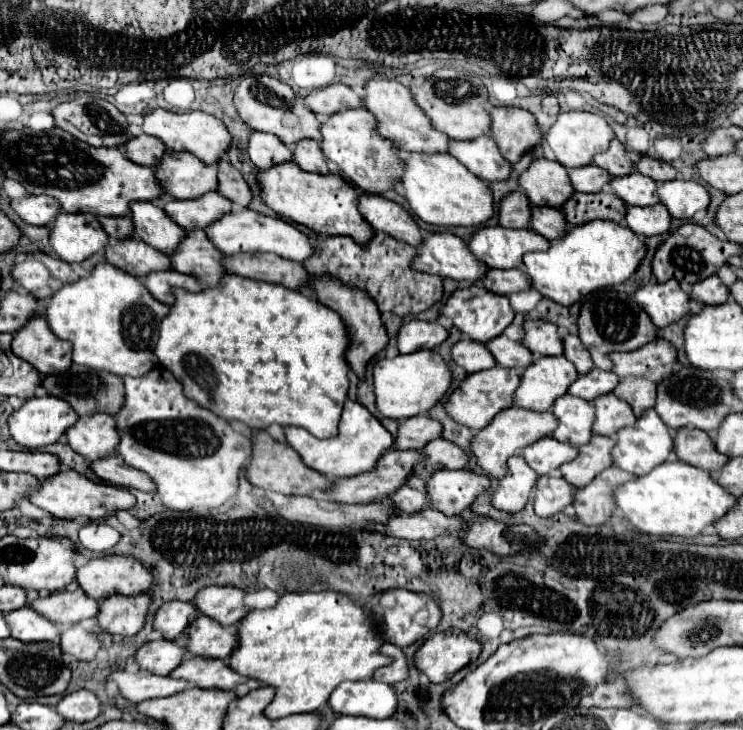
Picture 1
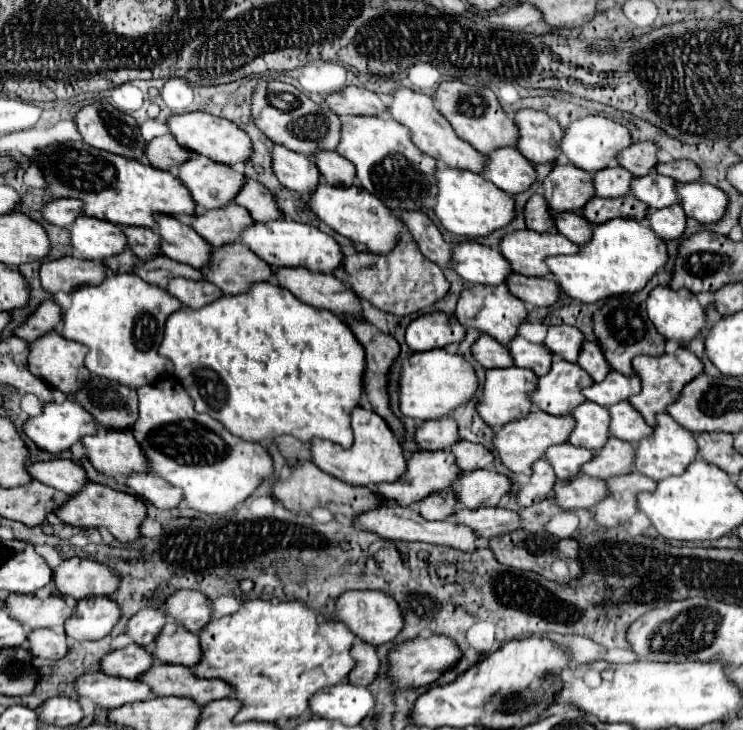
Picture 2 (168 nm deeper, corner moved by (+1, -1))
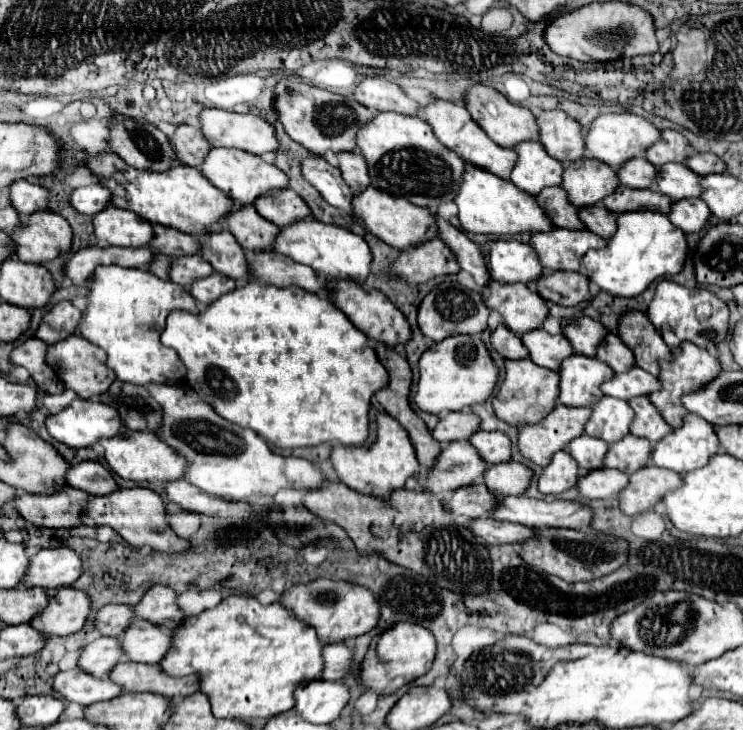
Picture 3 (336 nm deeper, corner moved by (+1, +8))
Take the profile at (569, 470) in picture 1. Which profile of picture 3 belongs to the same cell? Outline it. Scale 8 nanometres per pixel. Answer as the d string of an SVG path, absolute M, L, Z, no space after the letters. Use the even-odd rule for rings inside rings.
M626 435L620 441L610 445L602 461L604 461L604 467L634 473L638 471L638 467L644 467L650 463L650 441L634 435Z

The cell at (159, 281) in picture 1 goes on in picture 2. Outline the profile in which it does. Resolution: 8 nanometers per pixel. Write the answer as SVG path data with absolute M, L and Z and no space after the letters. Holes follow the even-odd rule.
M172 278L166 288L172 296L176 296L184 306L190 308L200 308L206 306L218 298L222 298L222 290L214 288L208 280L186 280L186 278Z

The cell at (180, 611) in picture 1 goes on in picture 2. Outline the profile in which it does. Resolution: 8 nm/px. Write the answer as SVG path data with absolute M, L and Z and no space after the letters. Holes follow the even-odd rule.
M144 608L138 610L124 628L124 634L128 634L136 644L140 646L150 646L154 642L154 638L158 636L158 632L164 626L164 612L162 610L154 610L154 608Z

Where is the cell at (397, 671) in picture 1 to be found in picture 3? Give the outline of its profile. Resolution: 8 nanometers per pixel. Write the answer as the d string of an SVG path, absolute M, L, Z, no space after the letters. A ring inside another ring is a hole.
M330 643L324 647L324 673L322 679L338 681L346 677L354 665L354 647L348 643Z

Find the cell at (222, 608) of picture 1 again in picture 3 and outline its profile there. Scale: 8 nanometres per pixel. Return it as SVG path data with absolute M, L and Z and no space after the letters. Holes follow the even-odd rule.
M154 585L146 591L142 601L134 605L134 613L138 619L146 619L168 629L178 629L186 619L178 607L178 593L168 585Z

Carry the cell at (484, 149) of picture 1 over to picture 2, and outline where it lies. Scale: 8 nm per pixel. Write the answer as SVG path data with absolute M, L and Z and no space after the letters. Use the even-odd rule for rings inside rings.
M498 148L488 154L490 160L486 164L486 178L492 180L500 190L508 194L520 194L530 190L536 182L536 170L516 148Z

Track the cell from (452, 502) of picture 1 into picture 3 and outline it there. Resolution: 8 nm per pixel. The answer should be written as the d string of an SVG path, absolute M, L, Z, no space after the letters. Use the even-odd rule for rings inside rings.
M506 461L498 465L490 465L484 471L484 485L492 495L506 497L506 495L522 495L524 489L530 485L530 469L516 461Z

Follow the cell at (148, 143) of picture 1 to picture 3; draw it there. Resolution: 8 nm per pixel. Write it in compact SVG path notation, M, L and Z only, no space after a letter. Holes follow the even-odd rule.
M178 125L174 135L170 137L170 145L174 147L176 161L190 167L198 167L202 163L202 155L210 151L210 145L206 143L206 139L202 139L198 127L190 125Z

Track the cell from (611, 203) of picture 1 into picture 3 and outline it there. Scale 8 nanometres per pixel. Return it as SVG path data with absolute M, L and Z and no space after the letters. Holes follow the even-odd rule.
M616 187L618 191L606 195L602 199L602 205L610 213L622 213L622 211L658 211L668 213L672 201L666 199L666 195L658 193L656 189L630 189L630 187Z

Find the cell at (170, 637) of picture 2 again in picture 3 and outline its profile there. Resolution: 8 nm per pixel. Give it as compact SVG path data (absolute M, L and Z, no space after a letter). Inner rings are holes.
M134 619L122 637L122 647L126 647L126 659L138 663L160 663L174 643L172 631L154 625L144 619Z

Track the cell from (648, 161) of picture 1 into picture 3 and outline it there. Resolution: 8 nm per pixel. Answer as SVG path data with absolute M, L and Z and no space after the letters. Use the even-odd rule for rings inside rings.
M694 153L684 161L696 175L710 175L710 173L724 173L724 163L714 153Z

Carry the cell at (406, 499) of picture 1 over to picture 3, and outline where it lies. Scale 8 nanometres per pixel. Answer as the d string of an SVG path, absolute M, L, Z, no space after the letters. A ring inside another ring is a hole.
M482 481L470 485L470 487L458 487L452 493L452 499L446 501L446 509L454 515L464 515L470 519L476 517L488 517L490 507L494 507L498 499L486 491L486 485Z

